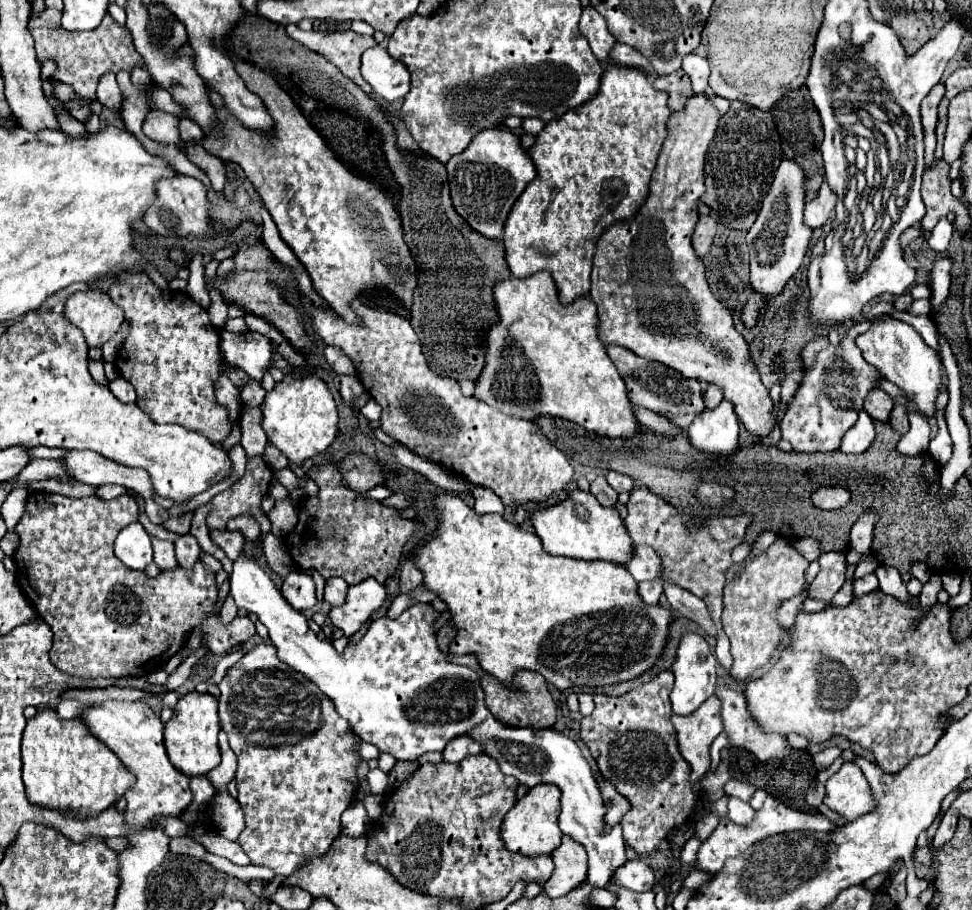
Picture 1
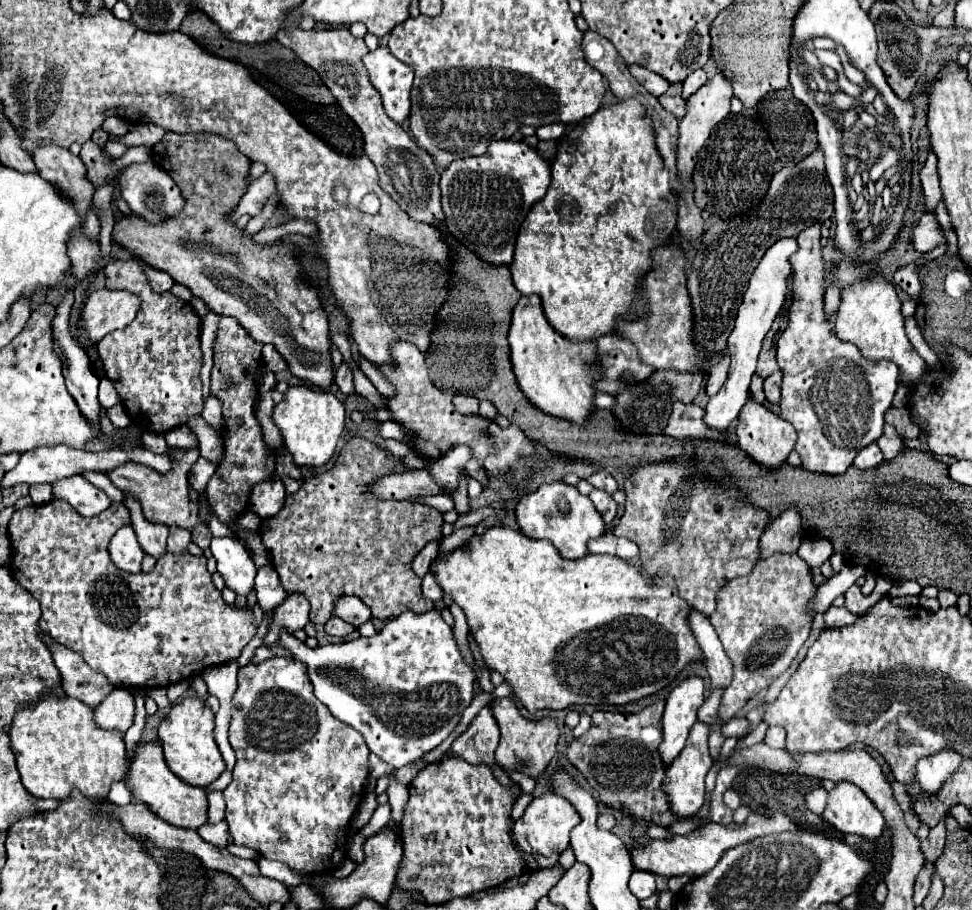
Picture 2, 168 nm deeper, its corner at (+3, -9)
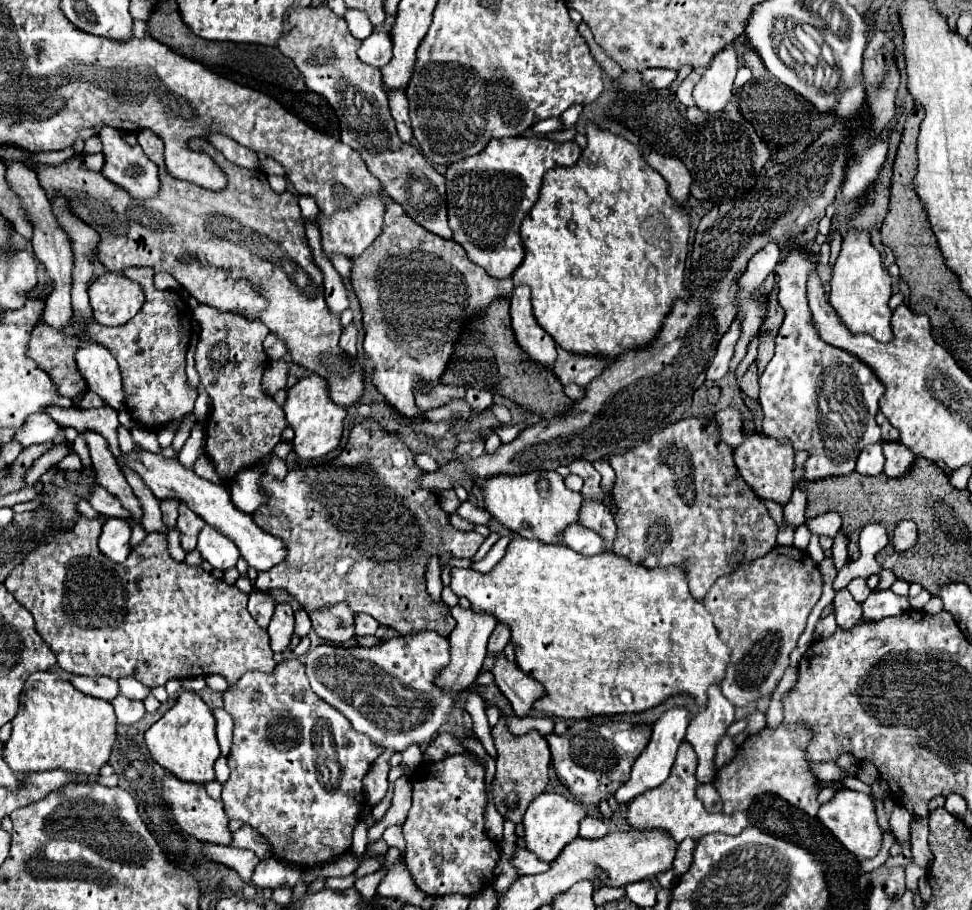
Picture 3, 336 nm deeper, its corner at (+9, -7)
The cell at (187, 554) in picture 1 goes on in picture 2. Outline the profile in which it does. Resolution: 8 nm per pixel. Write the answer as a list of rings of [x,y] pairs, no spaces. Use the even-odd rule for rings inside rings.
[[[170,528],[170,536],[168,536],[168,552],[184,552],[190,544],[190,532],[184,528]]]

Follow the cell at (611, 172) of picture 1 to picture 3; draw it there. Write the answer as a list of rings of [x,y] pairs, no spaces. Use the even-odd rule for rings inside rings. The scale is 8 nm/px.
[[[586,122],[586,138],[588,146],[582,150],[582,158],[574,166],[558,166],[554,170],[548,170],[544,174],[544,184],[540,190],[538,202],[532,206],[530,214],[522,222],[520,238],[524,244],[524,260],[512,274],[514,286],[526,284],[532,290],[532,308],[538,324],[550,332],[550,336],[558,342],[558,346],[566,350],[574,350],[574,354],[608,354],[610,360],[614,360],[618,354],[622,354],[628,348],[644,346],[654,338],[658,332],[658,326],[662,324],[662,318],[670,312],[670,306],[676,298],[686,298],[686,286],[684,286],[684,262],[688,254],[688,210],[678,206],[668,196],[668,184],[662,178],[660,172],[656,172],[652,166],[646,164],[640,150],[628,142],[624,136],[608,132],[598,128],[596,122]]]

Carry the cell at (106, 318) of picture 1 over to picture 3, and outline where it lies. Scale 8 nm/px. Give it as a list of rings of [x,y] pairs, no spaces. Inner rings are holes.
[[[106,272],[90,284],[90,306],[94,320],[102,326],[122,326],[134,318],[142,304],[144,294],[140,284],[124,278],[118,272]]]

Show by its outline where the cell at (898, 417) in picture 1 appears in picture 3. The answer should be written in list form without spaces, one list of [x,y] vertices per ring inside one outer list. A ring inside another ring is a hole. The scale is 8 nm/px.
[[[882,412],[876,414],[876,422],[878,422],[878,426],[882,428],[882,440],[898,440],[898,438],[900,438],[898,430],[888,422],[888,418],[886,418]]]

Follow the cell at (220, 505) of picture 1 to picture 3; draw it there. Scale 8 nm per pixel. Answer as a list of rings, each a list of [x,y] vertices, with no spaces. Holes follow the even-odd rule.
[[[204,304],[194,308],[194,318],[202,328],[196,346],[196,370],[212,400],[212,414],[206,422],[206,454],[216,466],[220,484],[228,486],[242,468],[254,466],[272,454],[288,422],[282,408],[260,390],[260,380],[268,364],[262,348],[268,336],[266,326],[240,318],[238,314],[218,312]]]

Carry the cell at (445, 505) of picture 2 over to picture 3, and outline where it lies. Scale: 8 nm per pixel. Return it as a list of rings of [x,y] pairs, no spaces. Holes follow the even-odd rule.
[[[448,490],[448,492],[442,492],[442,494],[438,496],[438,502],[440,502],[440,508],[442,508],[446,514],[452,514],[452,512],[456,512],[456,508],[460,506],[460,500],[456,498],[456,494],[454,494],[452,490]]]

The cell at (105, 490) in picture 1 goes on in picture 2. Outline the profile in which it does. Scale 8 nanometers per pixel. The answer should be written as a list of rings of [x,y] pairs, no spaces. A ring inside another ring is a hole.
[[[70,476],[54,482],[52,486],[54,486],[54,496],[58,500],[70,502],[86,518],[104,512],[112,504],[108,494],[90,484],[84,476]]]

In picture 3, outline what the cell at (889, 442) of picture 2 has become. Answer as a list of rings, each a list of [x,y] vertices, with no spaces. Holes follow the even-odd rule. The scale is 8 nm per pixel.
[[[882,442],[882,450],[884,450],[884,474],[890,478],[896,478],[898,474],[906,474],[906,470],[910,470],[912,462],[914,462],[914,452],[904,446],[902,442]]]

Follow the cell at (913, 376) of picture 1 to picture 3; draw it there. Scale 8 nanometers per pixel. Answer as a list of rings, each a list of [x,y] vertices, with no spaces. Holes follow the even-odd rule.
[[[848,232],[844,236],[842,252],[834,264],[834,274],[830,280],[830,304],[846,330],[852,334],[870,334],[878,342],[892,342],[892,310],[888,306],[890,296],[890,276],[882,266],[878,250],[870,244],[868,232]]]

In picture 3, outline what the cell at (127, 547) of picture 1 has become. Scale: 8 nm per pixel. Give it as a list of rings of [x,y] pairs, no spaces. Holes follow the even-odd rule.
[[[108,518],[100,534],[100,550],[112,562],[124,562],[130,548],[130,522],[122,518]]]

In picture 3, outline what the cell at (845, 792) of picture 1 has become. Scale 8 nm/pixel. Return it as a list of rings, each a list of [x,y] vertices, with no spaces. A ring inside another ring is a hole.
[[[842,788],[834,794],[834,798],[826,804],[820,806],[818,810],[818,820],[852,852],[858,856],[858,860],[864,858],[874,858],[880,852],[882,846],[882,830],[876,822],[876,814],[874,814],[874,802],[870,802],[868,794],[850,790],[850,788]]]

